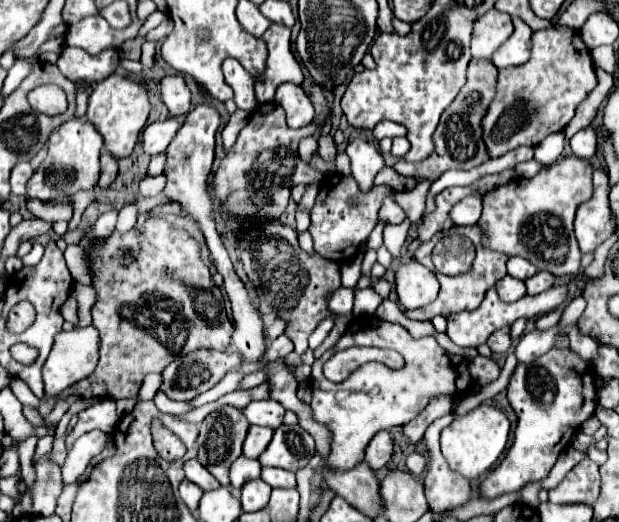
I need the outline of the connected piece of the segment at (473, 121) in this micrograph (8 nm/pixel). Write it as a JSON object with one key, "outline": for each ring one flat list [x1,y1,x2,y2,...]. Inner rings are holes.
{"outline":[[471,61,467,71,467,83,459,91,459,95,453,99,453,103,443,111,441,121,433,133,435,149,433,153,417,163,406,162,400,159,393,168,397,173,405,177,429,177,437,179,447,169,473,169,487,161,487,151,481,139,481,119,487,113,487,107,491,99,495,97,495,85,497,85,497,67,487,61]]}

